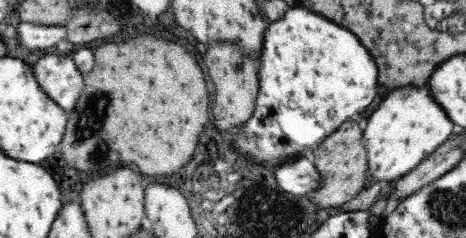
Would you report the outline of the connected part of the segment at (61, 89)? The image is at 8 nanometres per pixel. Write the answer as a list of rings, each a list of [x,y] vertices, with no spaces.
[[[69,54],[42,55],[32,69],[41,88],[63,110],[73,110],[84,87],[85,75]]]

